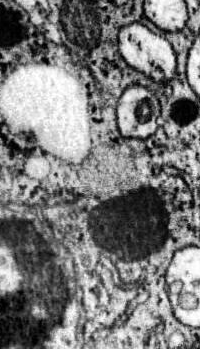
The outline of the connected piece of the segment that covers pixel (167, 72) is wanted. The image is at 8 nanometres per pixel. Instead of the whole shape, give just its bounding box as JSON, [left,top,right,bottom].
[118,23,176,81]

